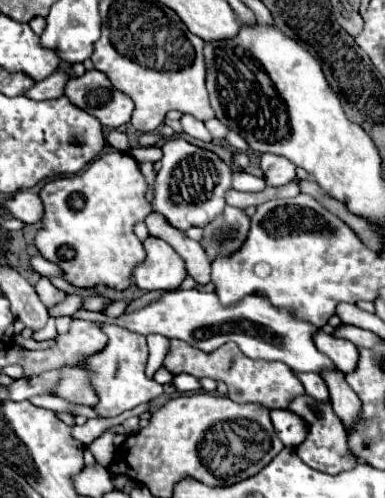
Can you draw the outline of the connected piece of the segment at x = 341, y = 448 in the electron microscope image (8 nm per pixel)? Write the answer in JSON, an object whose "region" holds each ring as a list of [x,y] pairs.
{"region":[[[307,393],[293,397],[293,403],[289,403],[289,409],[297,413],[307,423],[307,439],[297,447],[297,455],[313,469],[327,471],[327,473],[339,473],[355,467],[355,459],[349,455],[347,449],[347,433],[341,421],[337,421],[337,415],[333,413],[331,405],[321,405],[321,401],[313,401]]]}

